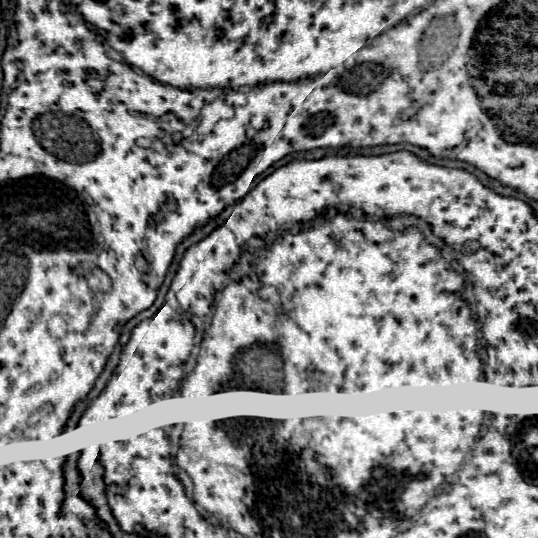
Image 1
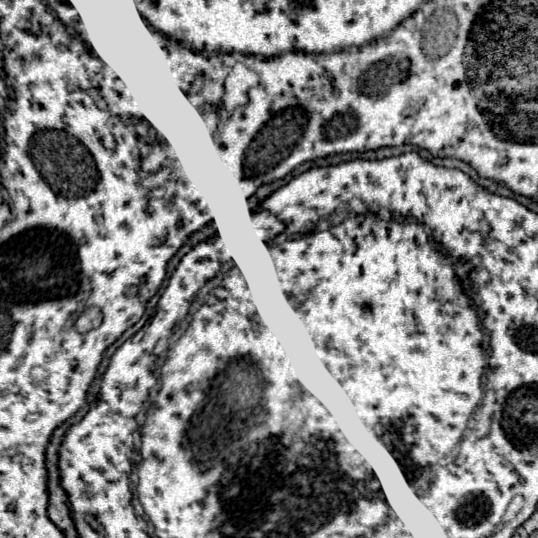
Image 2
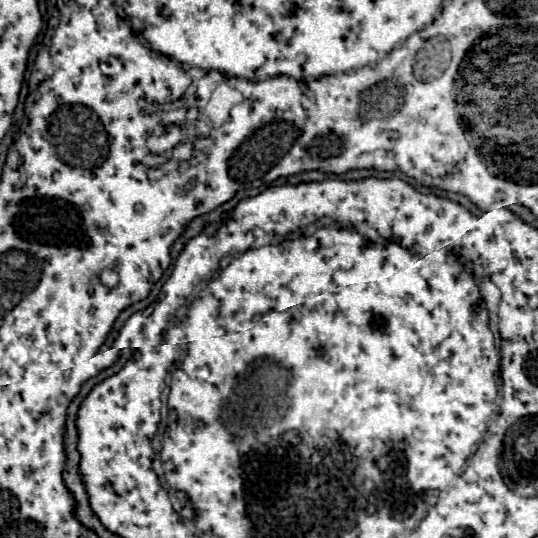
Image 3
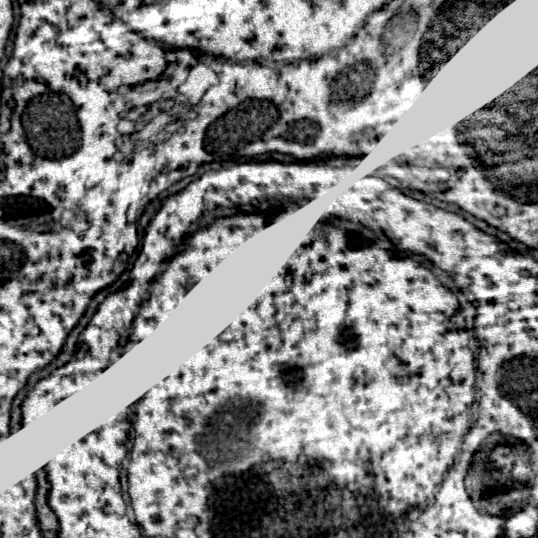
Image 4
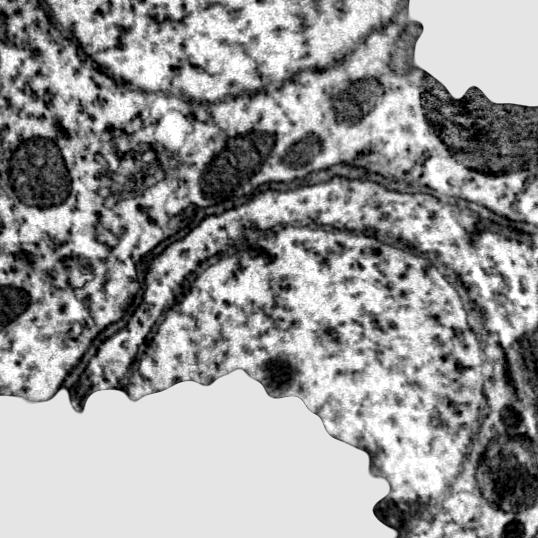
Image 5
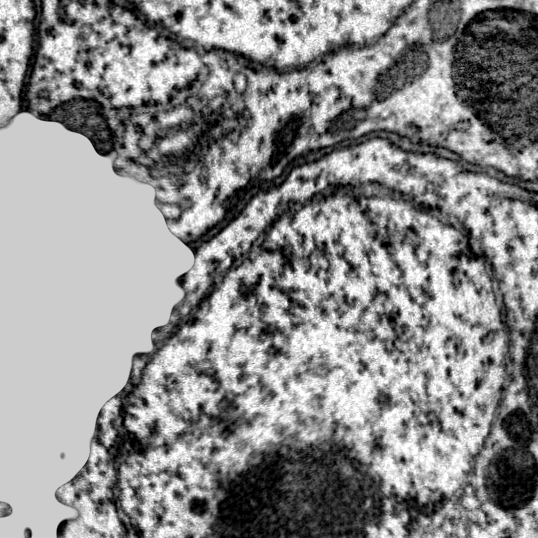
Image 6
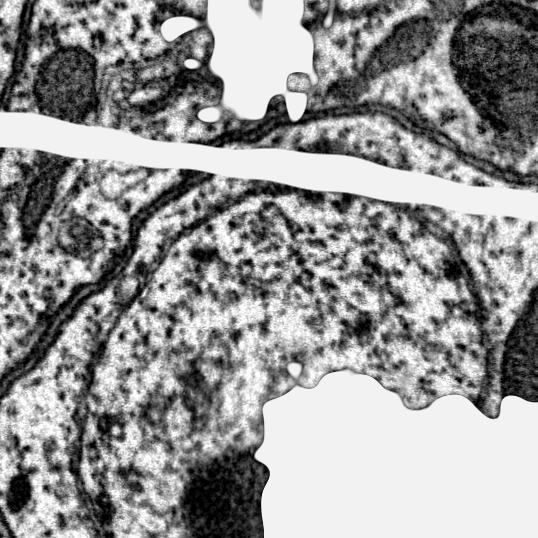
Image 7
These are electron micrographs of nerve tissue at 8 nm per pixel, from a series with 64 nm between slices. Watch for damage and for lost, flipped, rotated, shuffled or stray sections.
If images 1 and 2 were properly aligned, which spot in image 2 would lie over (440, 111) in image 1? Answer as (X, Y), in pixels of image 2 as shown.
(437, 113)

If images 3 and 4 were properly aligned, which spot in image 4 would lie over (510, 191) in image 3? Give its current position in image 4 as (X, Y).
(510, 211)

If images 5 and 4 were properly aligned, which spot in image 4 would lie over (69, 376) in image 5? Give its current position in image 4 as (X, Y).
(63, 336)

